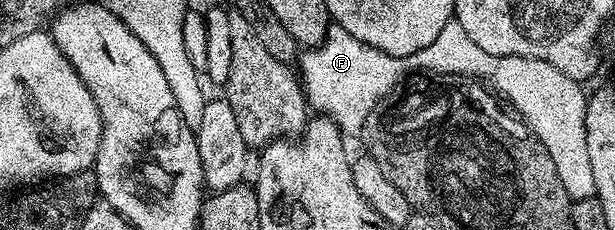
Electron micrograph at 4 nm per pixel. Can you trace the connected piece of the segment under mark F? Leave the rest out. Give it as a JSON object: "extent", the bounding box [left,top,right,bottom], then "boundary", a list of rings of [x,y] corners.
{"extent":[298,19,596,201],"boundary":[[[455,19],[450,23],[446,23],[446,27],[442,27],[442,32],[439,33],[438,39],[434,39],[434,43],[430,43],[430,47],[426,47],[409,57],[386,55],[382,51],[378,51],[374,47],[354,39],[354,35],[346,32],[341,25],[332,23],[329,24],[328,33],[324,36],[324,41],[320,45],[309,48],[299,54],[299,65],[298,76],[302,82],[304,95],[309,106],[316,107],[316,105],[321,105],[324,108],[321,110],[331,117],[332,122],[339,127],[340,132],[348,139],[352,139],[352,137],[359,138],[364,132],[366,115],[370,115],[372,108],[397,83],[403,82],[405,78],[415,74],[417,71],[454,73],[463,75],[468,79],[485,79],[484,77],[489,77],[493,85],[491,85],[491,88],[505,102],[508,100],[513,105],[511,108],[523,118],[533,135],[550,151],[550,159],[554,159],[554,167],[558,167],[558,179],[562,179],[562,187],[566,187],[569,197],[573,201],[577,201],[578,199],[596,196],[594,171],[590,167],[590,147],[586,143],[588,132],[584,126],[589,94],[580,90],[583,89],[581,82],[570,79],[561,69],[546,63],[542,59],[490,55],[490,51],[482,51],[482,47],[478,47],[478,43],[474,43],[474,39],[470,39],[470,35],[466,35],[465,29],[462,28],[462,23],[458,23]]]}

